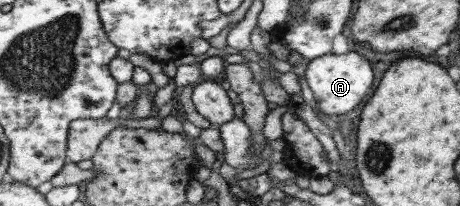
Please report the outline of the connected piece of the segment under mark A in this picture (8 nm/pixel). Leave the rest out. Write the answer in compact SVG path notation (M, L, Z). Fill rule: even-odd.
M355 52L343 55L327 53L318 58L313 58L305 66L304 71L304 80L311 89L318 109L330 118L341 118L349 110L353 110L365 98L365 94L372 93L369 90L373 82L371 66L369 66L369 62L365 58L361 58Z

